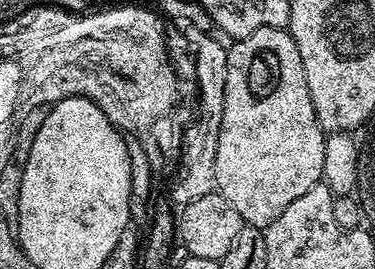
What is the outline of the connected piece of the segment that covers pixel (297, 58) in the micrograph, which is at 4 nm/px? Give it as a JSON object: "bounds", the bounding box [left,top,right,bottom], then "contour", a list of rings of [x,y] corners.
{"bounds":[215,27,327,229],"contour":[[[277,27],[257,29],[257,33],[249,33],[249,37],[236,39],[227,47],[227,72],[225,73],[225,113],[221,117],[221,129],[217,137],[217,161],[215,162],[215,191],[241,213],[244,224],[260,229],[267,228],[277,221],[281,213],[291,202],[297,201],[304,193],[309,193],[313,185],[321,182],[325,165],[325,145],[327,140],[323,127],[317,121],[317,113],[313,109],[313,97],[309,97],[309,85],[305,81],[305,65],[301,65],[301,53],[297,53],[297,45],[293,41],[290,30]]]}

